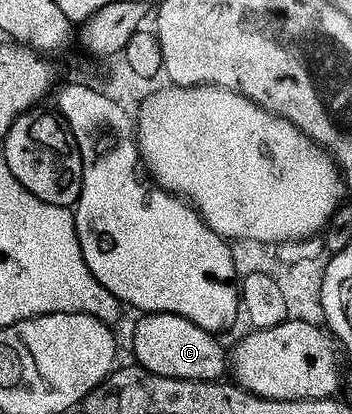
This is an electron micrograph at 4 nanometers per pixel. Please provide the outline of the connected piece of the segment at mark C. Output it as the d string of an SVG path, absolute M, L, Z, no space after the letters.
M147 312L137 317L138 325L134 328L133 359L142 368L147 368L152 374L160 374L168 378L184 378L185 380L217 380L221 381L228 372L228 352L218 341L219 337L213 332L204 330L188 318L171 312Z

